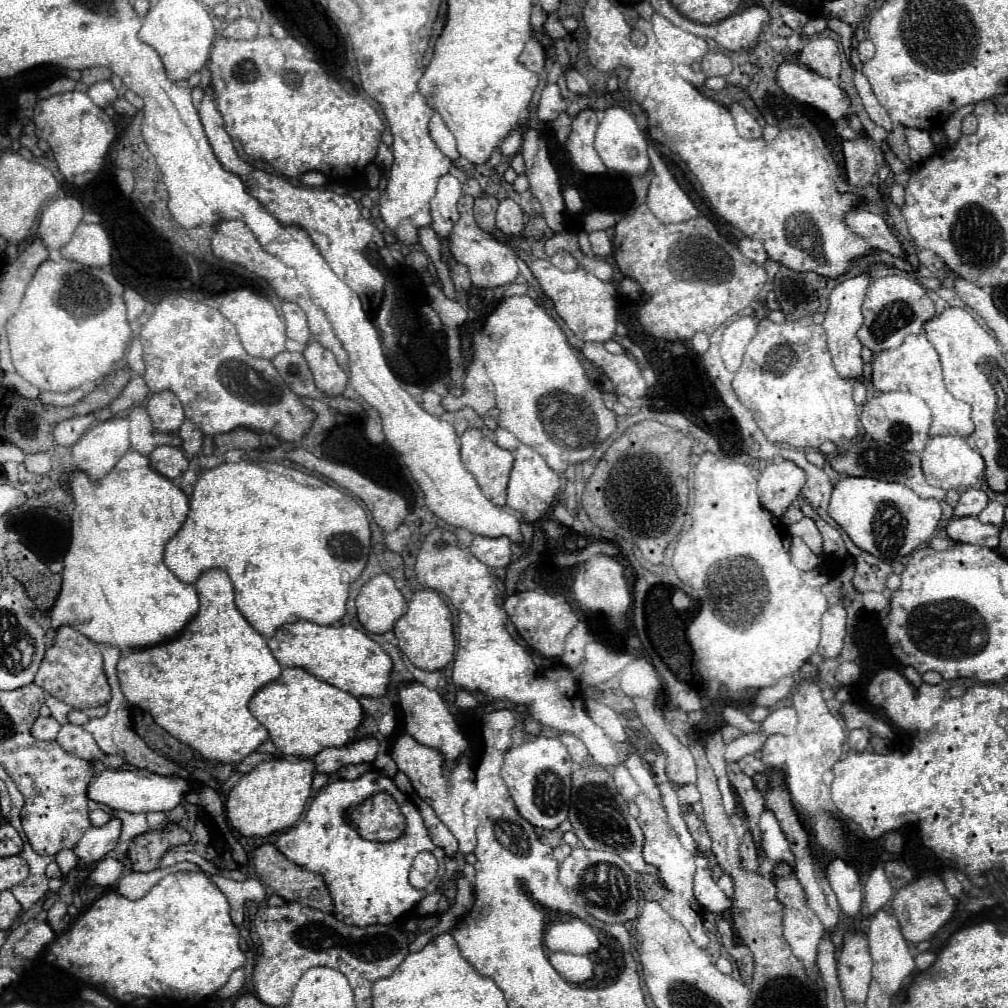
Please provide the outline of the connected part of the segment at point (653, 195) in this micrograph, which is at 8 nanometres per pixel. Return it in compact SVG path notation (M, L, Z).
M649 146L647 154L653 168L653 178L647 194L647 206L651 208L651 212L665 224L683 222L687 218L697 216L695 204L689 200L685 191L681 190L655 146Z

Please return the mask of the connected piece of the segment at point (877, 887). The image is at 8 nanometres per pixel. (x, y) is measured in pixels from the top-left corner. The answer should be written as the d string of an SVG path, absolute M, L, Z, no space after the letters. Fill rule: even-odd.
M875 868L867 882L865 882L865 896L863 896L863 906L861 906L861 918L869 918L873 916L879 908L887 906L889 898L891 898L893 886L889 882L889 878L885 876L883 868Z

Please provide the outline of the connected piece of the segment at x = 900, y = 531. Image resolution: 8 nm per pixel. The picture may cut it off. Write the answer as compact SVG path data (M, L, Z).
M843 478L833 490L829 516L847 532L847 536L853 540L855 546L867 550L869 554L875 554L877 558L893 562L909 556L919 544L923 544L933 536L941 518L941 504L935 498L917 496L911 488L899 482L883 482L875 478Z

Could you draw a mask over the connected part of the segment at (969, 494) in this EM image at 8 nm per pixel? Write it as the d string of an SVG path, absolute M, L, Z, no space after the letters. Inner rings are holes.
M969 488L969 490L961 492L961 498L955 506L955 516L977 516L987 506L987 502L989 502L989 498L983 490Z

